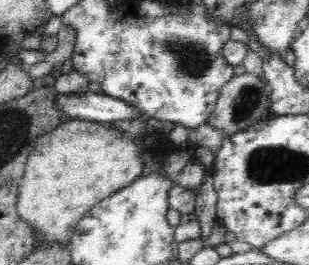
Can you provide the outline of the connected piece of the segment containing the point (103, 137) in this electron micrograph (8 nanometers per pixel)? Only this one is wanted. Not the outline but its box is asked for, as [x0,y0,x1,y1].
[16,119,142,246]

